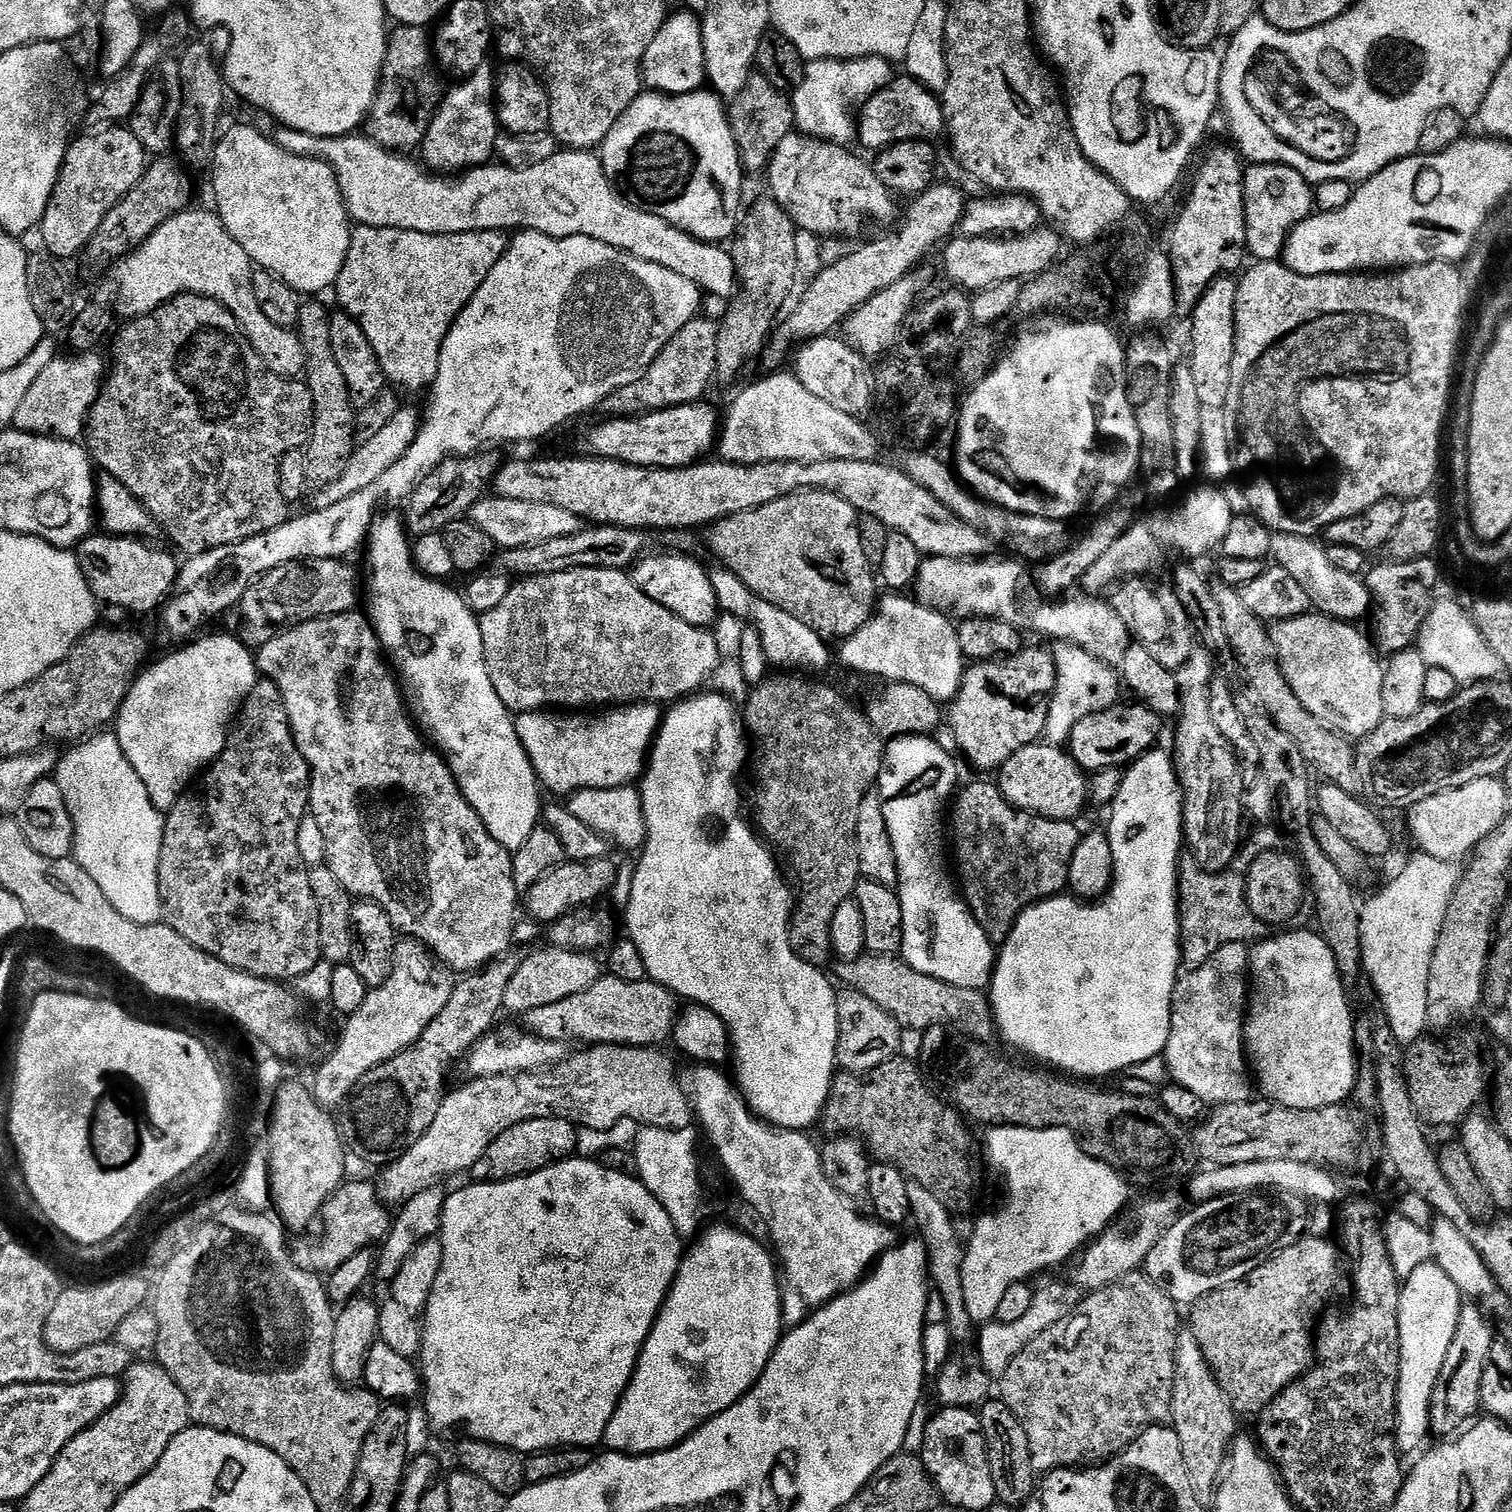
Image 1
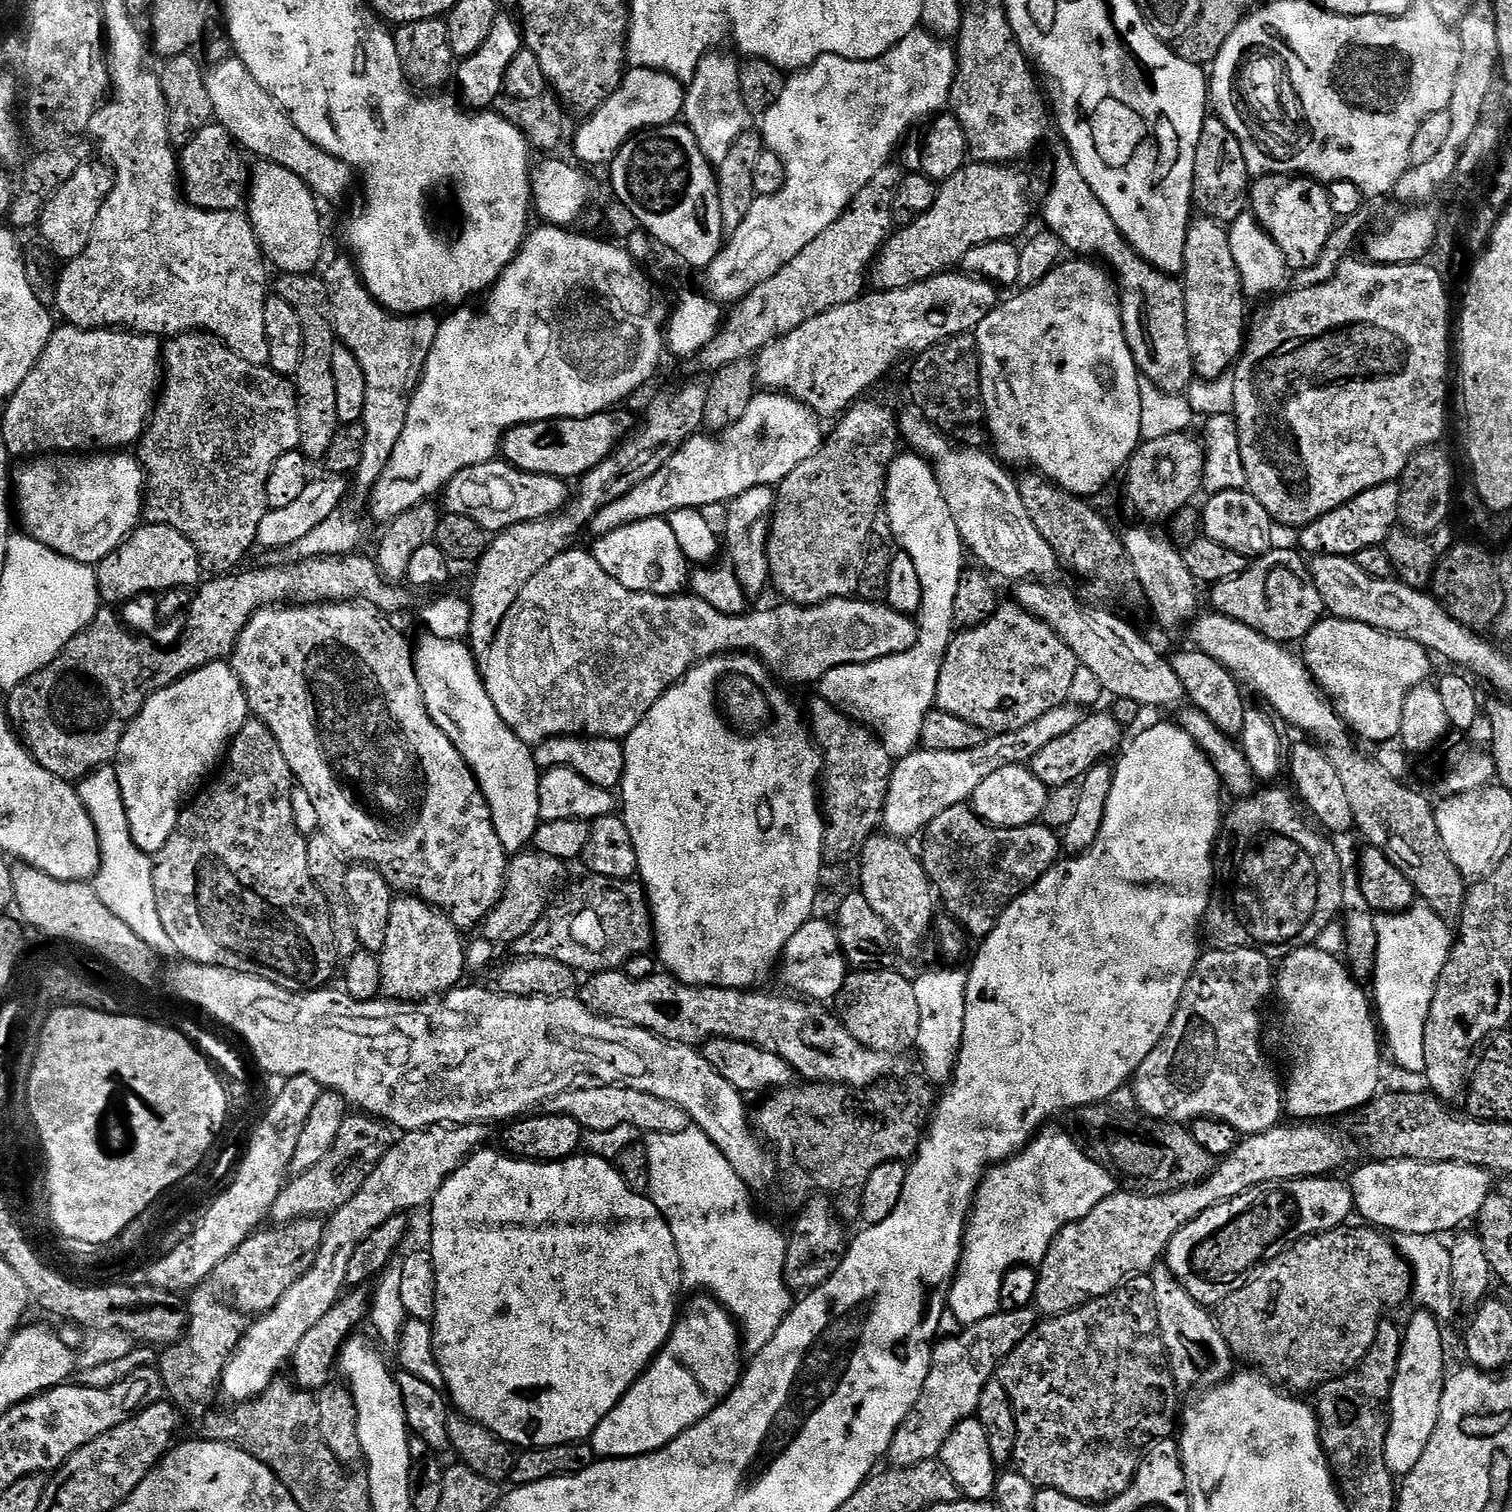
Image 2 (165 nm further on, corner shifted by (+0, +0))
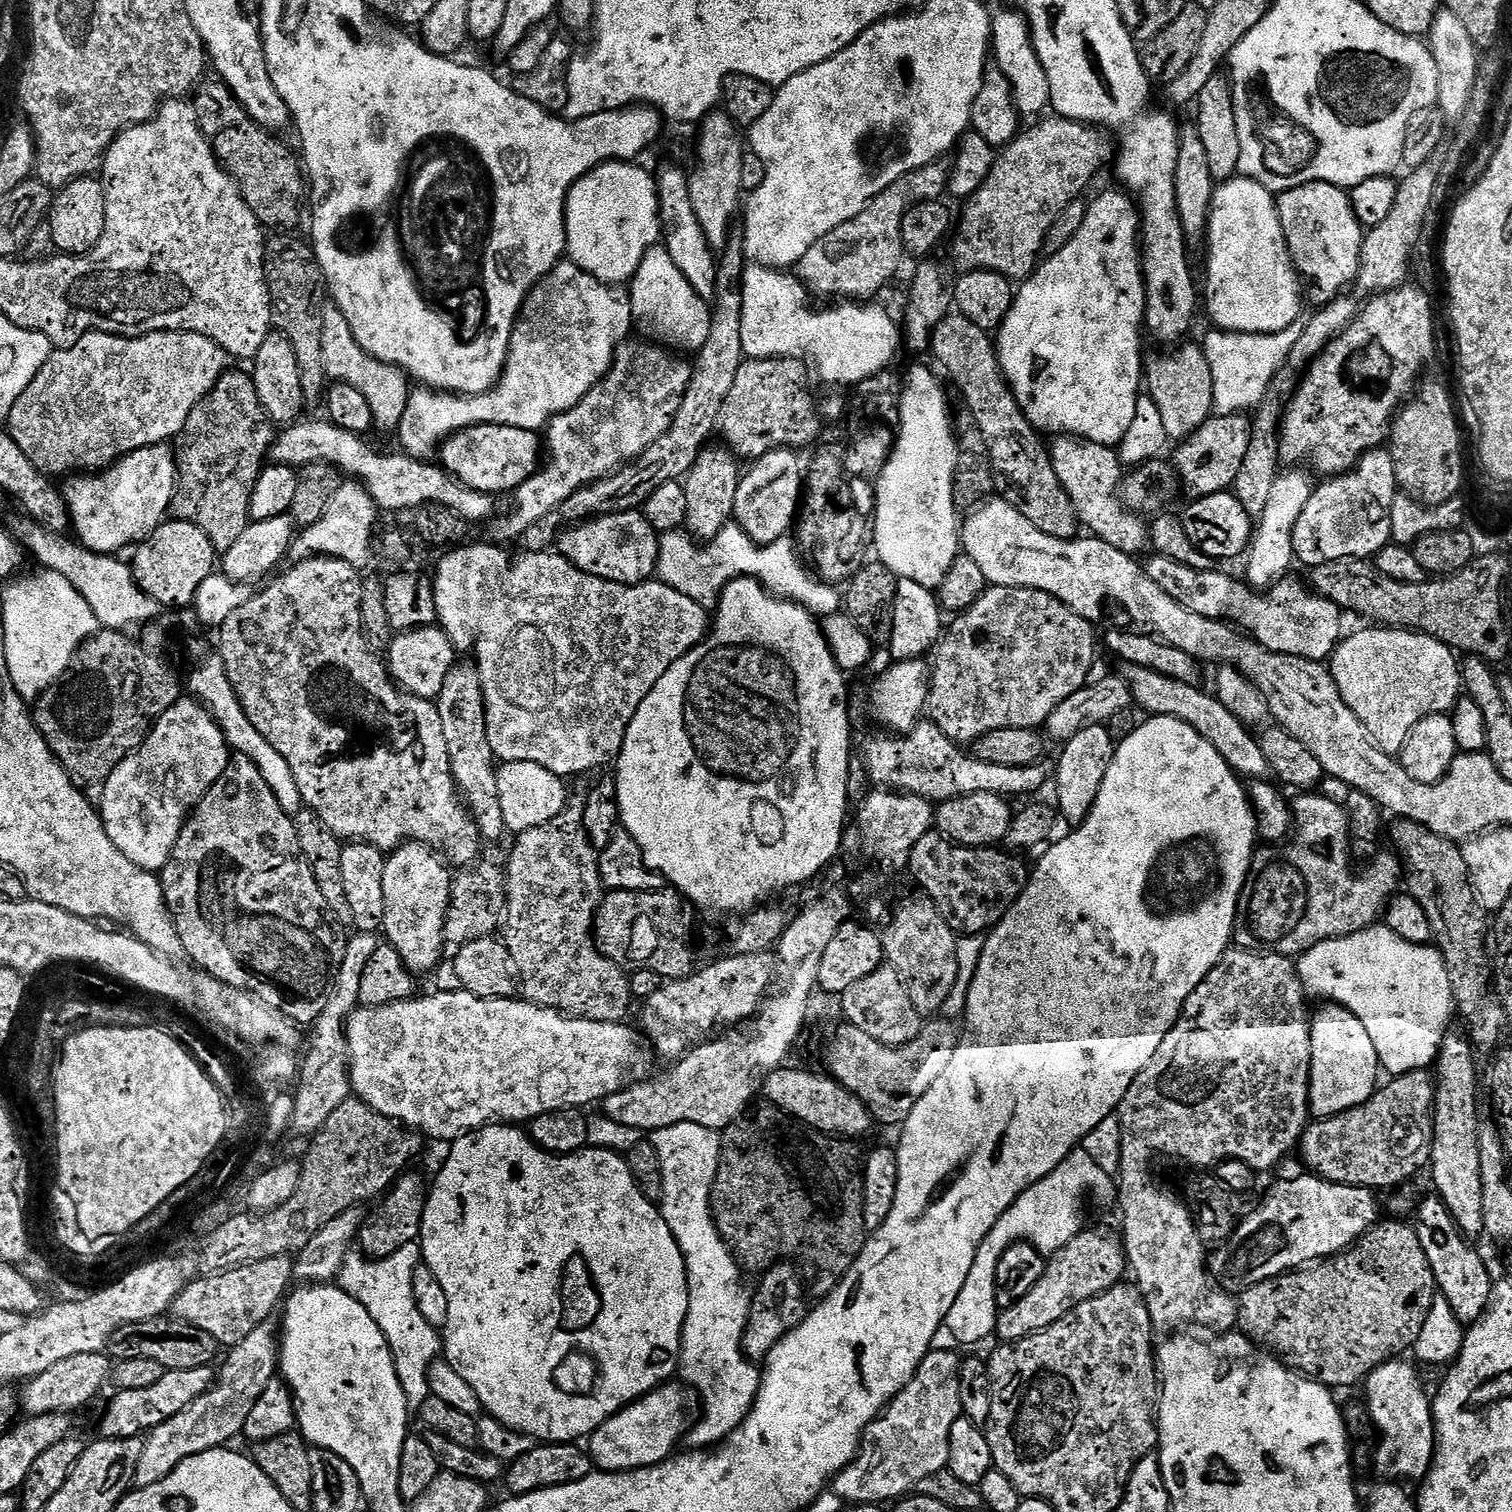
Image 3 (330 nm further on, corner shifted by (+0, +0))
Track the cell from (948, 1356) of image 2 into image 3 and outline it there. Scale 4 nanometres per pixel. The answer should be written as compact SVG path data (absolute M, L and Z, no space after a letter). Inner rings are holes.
M955 1351L929 1352L928 1357L918 1366L914 1378L910 1378L908 1385L870 1422L860 1439L860 1451L831 1481L831 1491L835 1492L841 1501L849 1505L880 1504L885 1502L884 1500L892 1502L911 1493L916 1484L922 1482L922 1478L930 1478L930 1474L947 1469L950 1458L950 1426L954 1426L954 1422L962 1416L956 1357L958 1356Z

